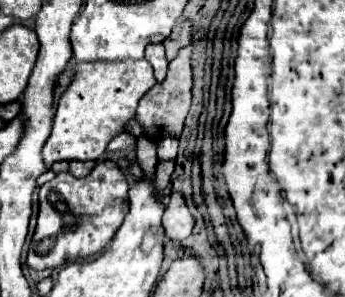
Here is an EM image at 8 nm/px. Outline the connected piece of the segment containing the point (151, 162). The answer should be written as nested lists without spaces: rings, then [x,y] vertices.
[[[141,137],[137,143],[137,163],[145,173],[153,173],[157,165],[157,151],[155,151],[155,141]]]

